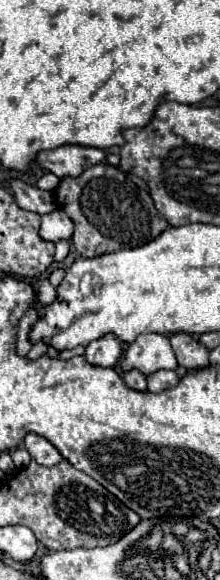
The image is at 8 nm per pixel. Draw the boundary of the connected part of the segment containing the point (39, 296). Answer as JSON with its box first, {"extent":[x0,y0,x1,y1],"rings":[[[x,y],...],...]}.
{"extent":[34,281,54,305],"rings":[[[38,281],[38,291],[36,291],[36,297],[34,301],[44,301],[44,305],[48,305],[50,301],[54,299],[54,287],[50,287],[48,281]]]}

